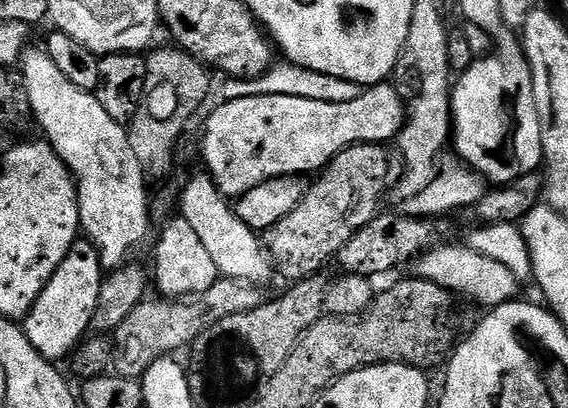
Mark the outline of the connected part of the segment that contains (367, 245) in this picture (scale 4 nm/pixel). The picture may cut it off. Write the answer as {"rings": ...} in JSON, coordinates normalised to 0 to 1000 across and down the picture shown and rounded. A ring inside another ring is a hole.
{"rings":[[[667,525],[648,554],[641,554],[595,615],[592,647],[602,654],[604,669],[618,676],[648,676],[664,681],[706,647],[734,640],[745,618],[757,615],[773,596],[771,559],[762,537],[738,534],[702,525],[702,529],[678,529]]]}

